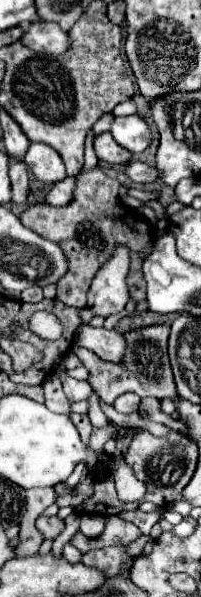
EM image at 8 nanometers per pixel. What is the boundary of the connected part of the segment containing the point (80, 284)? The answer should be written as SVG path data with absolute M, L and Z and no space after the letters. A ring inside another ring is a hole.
M99 167L83 171L77 177L77 185L73 191L73 199L69 205L51 207L45 203L29 205L29 209L21 215L21 223L33 229L41 237L49 237L53 243L59 243L69 259L69 271L61 283L57 283L57 297L65 305L85 307L87 291L97 273L97 269L111 259L117 245L125 245L131 255L127 287L129 295L135 303L145 301L145 279L141 273L141 263L153 251L155 243L155 227L137 211L129 209L119 201L119 181L107 177Z

